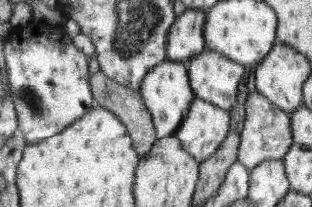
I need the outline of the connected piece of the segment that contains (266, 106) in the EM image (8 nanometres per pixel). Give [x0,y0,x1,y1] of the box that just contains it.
[237,90,295,171]

